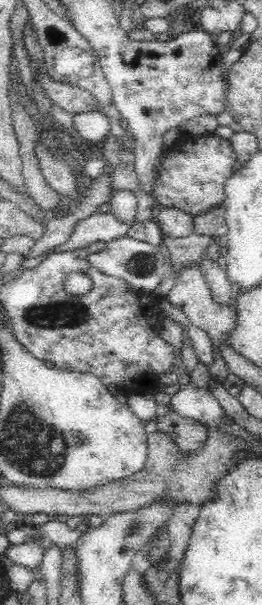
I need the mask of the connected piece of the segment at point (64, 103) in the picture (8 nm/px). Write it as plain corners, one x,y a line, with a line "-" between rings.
25,23
21,34
23,34
23,47
29,59
33,80
39,84
44,94
51,99
51,107
56,106
71,116
100,111
98,99
93,97
92,93
71,84
55,81
48,74
48,69
44,64
44,51
33,25

